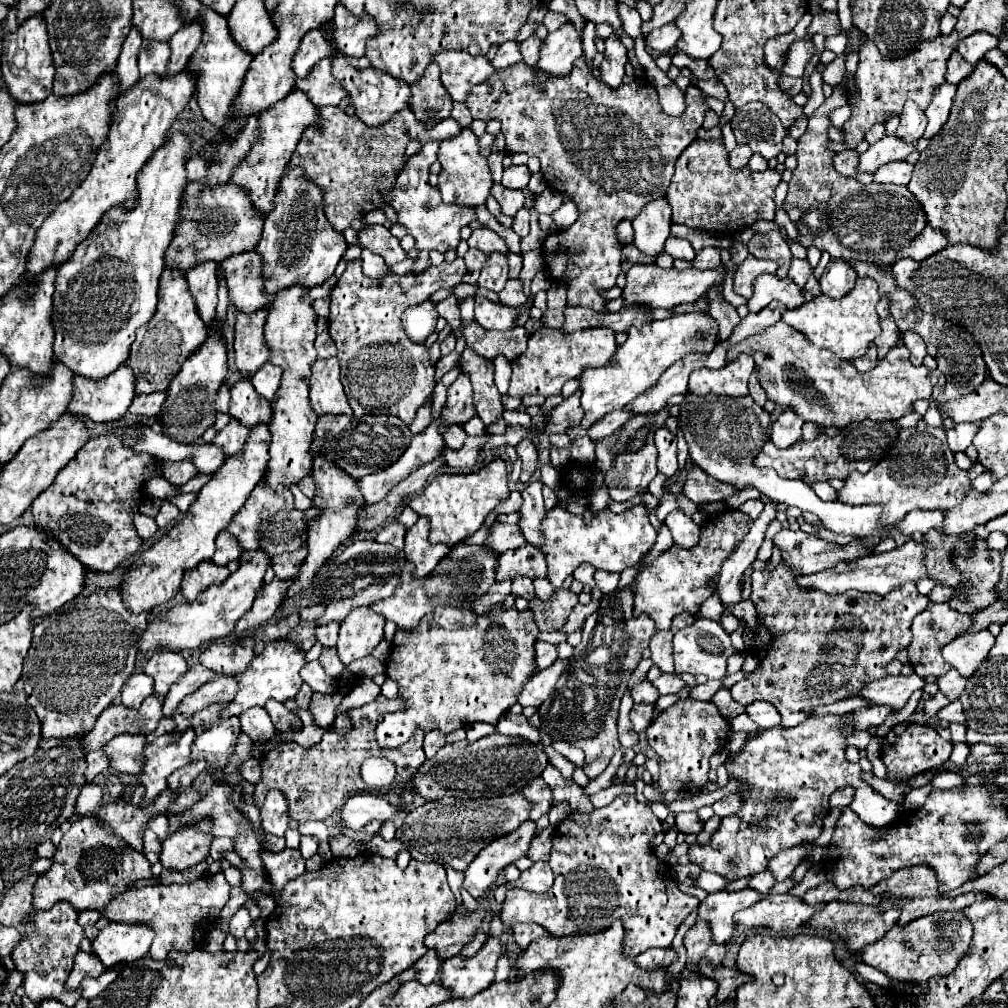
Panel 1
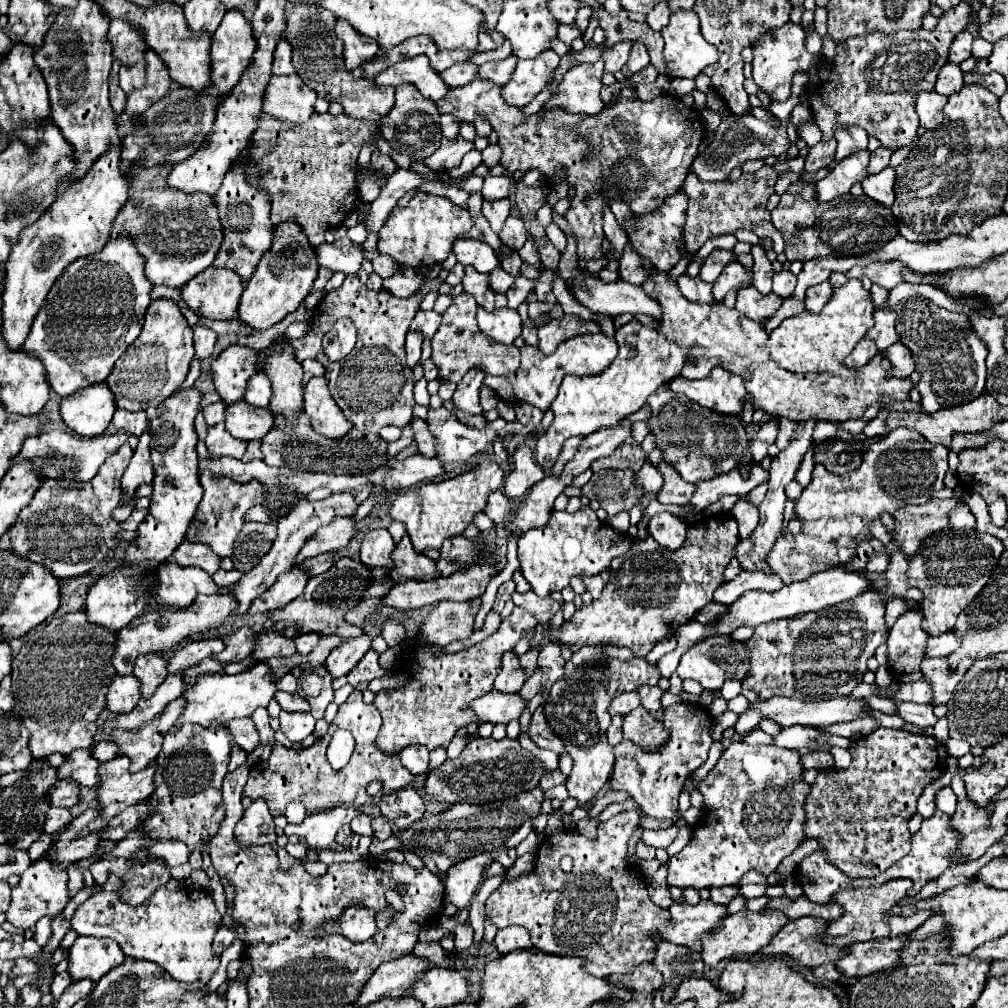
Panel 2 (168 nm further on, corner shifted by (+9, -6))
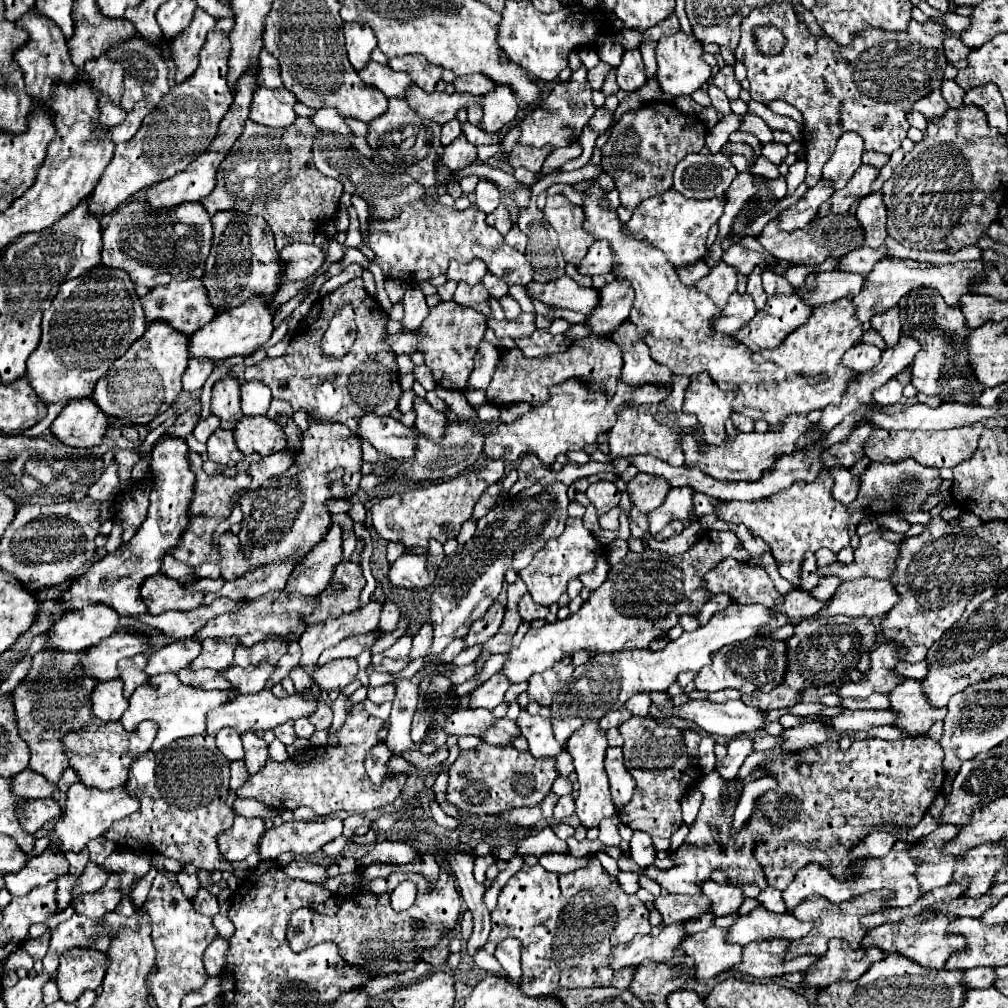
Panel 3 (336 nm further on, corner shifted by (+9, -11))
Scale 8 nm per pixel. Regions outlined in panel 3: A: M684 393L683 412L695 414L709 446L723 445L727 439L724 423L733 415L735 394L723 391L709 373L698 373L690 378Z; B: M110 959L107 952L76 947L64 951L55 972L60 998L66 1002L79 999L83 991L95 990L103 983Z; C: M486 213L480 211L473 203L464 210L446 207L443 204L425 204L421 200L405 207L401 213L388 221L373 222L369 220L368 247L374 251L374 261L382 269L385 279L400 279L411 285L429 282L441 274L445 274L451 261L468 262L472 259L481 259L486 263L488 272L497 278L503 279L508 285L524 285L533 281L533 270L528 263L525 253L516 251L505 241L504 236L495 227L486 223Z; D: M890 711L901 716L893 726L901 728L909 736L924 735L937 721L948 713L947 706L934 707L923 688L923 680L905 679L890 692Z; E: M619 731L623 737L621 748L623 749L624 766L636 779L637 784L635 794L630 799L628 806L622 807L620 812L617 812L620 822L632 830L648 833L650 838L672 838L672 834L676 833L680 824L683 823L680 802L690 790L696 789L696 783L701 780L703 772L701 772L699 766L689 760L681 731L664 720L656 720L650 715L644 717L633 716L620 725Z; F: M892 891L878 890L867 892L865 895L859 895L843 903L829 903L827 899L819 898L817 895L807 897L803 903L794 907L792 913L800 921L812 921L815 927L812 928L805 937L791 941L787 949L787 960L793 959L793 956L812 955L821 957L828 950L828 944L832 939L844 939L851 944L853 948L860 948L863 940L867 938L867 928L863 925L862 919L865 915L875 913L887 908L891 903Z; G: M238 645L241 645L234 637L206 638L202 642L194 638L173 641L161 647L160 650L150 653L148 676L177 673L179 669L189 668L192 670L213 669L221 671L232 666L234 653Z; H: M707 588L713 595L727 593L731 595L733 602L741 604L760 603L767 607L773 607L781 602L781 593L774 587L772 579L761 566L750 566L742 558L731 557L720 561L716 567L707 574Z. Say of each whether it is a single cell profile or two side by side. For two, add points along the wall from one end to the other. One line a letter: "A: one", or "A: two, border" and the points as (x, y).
A: one
B: one
C: one
D: one
E: one
F: one
G: two, border (201, 642), (202, 649), (189, 667)
H: one

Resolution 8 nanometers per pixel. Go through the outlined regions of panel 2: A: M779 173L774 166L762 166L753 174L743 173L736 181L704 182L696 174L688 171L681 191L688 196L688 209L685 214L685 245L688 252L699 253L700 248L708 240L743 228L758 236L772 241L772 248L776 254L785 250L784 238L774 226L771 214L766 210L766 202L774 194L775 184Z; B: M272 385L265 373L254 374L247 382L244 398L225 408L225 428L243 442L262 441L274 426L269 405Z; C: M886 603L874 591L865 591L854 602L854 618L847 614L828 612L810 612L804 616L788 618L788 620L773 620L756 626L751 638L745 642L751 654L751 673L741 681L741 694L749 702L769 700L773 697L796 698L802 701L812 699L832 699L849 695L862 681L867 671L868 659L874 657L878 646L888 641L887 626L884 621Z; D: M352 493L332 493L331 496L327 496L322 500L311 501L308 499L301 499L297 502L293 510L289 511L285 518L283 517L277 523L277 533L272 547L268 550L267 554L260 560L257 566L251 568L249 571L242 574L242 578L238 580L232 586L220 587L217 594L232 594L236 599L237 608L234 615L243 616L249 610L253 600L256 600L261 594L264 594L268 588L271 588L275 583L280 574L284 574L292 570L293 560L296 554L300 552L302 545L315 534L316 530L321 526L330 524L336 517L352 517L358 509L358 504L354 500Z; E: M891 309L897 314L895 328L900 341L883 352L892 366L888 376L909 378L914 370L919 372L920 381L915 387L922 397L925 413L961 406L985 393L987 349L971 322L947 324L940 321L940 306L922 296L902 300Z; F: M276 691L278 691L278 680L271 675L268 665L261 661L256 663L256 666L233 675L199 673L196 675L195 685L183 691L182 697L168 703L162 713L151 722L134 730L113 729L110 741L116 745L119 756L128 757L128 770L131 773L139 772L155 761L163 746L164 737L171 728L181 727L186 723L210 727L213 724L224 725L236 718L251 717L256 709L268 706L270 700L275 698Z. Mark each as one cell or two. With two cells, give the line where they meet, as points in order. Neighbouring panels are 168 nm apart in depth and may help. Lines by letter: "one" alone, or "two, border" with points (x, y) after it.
A: one
B: two, border (243, 398), (249, 405), (268, 408)
C: one
D: one
E: two, border (899, 341), (909, 350), (915, 369)
F: two, border (183, 696), (185, 705), (174, 722), (175, 726)

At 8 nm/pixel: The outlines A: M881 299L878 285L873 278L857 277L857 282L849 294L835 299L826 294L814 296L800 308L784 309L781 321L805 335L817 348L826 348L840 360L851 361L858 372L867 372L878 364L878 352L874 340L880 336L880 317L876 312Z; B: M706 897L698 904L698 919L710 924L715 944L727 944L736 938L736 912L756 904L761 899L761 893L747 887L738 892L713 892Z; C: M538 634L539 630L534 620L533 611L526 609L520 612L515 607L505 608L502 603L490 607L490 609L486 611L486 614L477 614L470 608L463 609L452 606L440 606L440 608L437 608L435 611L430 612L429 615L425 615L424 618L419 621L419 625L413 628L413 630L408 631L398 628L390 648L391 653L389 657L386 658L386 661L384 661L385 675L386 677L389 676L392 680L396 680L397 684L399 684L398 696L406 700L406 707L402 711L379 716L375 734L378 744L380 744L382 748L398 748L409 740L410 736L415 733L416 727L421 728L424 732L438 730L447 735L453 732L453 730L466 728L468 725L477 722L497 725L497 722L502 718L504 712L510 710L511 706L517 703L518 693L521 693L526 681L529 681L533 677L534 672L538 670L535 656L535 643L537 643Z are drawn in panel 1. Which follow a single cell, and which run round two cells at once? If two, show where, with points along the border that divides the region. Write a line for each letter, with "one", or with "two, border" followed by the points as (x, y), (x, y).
A: two, border (873, 343), (868, 346), (862, 355), (849, 360)
B: one
C: one

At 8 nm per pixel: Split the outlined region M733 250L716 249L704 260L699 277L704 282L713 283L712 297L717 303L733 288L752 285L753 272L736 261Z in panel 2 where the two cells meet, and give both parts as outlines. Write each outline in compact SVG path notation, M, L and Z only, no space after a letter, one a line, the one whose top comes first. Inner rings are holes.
M716 249L704 260L701 266L699 277L704 282L713 283L720 277L721 270L730 262L736 261L737 255L733 250Z
M730 262L721 270L720 277L713 282L712 297L720 303L733 288L752 285L752 276L753 272L740 262Z

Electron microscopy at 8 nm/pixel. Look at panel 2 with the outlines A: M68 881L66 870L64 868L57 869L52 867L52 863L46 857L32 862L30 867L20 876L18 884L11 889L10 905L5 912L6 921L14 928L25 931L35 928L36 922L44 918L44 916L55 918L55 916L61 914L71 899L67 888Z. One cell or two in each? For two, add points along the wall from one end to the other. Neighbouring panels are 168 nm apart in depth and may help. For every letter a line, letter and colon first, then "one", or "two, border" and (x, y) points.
A: one

